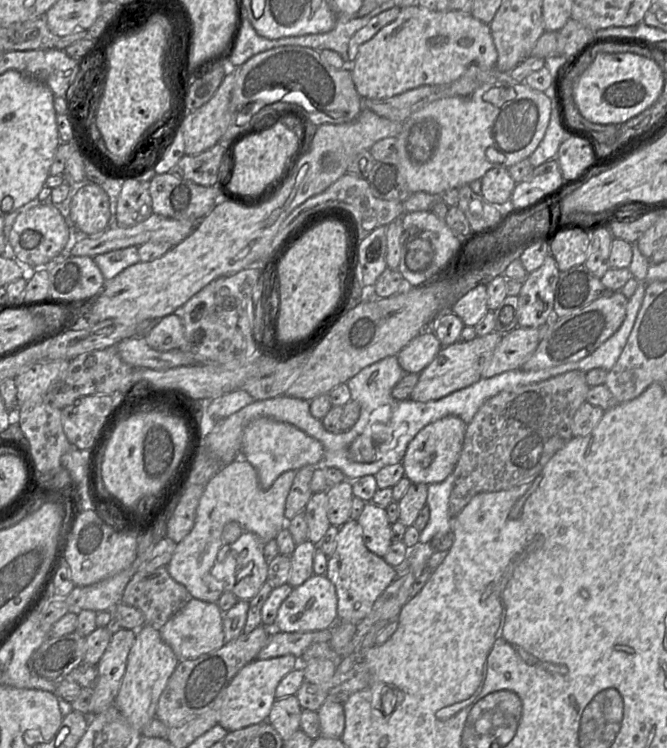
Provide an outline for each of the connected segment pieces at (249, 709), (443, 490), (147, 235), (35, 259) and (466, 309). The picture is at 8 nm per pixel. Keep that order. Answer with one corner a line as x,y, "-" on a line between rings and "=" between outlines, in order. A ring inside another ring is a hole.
294,655
269,659
255,659
246,664
231,680
225,690
218,714
218,723
228,732
267,721
271,707
276,700
275,690
281,679
300,667
=
449,475
444,481
427,485
426,505
430,517
426,527
420,532
421,543
430,542
436,535
451,532
452,516
450,514
449,497
453,488
454,475
=
153,213
149,218
132,227
110,227
102,235
82,239
71,250
71,256
95,257
110,251
130,246
141,246
148,242
169,242
178,245
193,233
199,221
181,221
=
41,203
17,216
8,237
8,251
24,267
45,266
62,252
69,239
70,230
60,211
=
485,284
477,285
451,307
451,312
457,315
464,325
472,327
476,326
488,311

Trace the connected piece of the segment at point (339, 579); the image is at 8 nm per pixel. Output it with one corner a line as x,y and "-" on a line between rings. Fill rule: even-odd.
350,519
339,528
336,551
329,557
326,576
336,589
338,621
358,624
369,614
377,598
396,579
397,571
383,557
368,550
361,526
356,520

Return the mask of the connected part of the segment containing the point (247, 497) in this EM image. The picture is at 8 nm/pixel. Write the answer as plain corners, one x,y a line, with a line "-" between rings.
237,457
230,464
222,466
206,484
196,510
194,526
190,533
177,543
166,566
170,576
186,588
191,587
197,591
215,587
210,570
216,568
214,565
220,549
219,563
226,558
229,545
244,533
253,533
266,543
275,539
283,528
287,528
285,505
295,476
296,471
286,471
269,489
263,489
256,469
245,458

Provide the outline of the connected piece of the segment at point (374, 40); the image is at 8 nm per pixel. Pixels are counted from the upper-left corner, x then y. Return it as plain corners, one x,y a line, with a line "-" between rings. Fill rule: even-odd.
417,4
402,7
398,17
381,28
370,40
363,43
358,50
357,56
348,66
351,72
357,92
363,99
386,99
408,90
429,85
443,85
457,80
470,65
477,65
481,68
494,68
497,62
497,50
495,48
489,24
485,24
474,18
469,13
459,11
430,11

